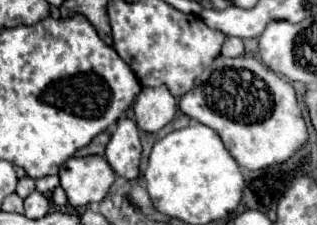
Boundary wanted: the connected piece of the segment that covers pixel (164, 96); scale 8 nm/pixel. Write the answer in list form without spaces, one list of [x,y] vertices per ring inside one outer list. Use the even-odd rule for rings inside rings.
[[[165,85],[161,87],[143,87],[133,105],[137,127],[149,133],[163,129],[177,111],[177,101]]]

